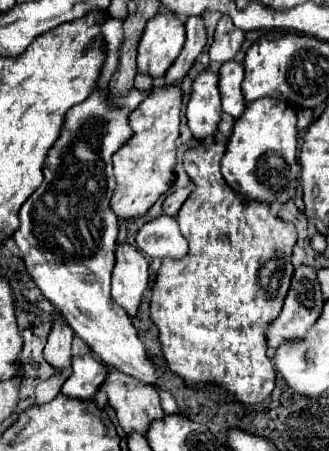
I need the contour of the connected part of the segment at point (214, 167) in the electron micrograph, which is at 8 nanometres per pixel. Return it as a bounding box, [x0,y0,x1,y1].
[150,143,296,406]

